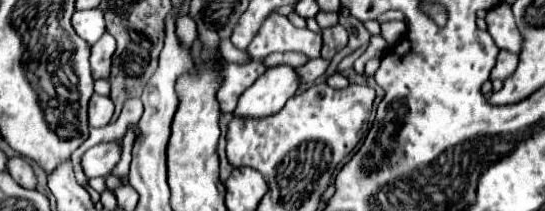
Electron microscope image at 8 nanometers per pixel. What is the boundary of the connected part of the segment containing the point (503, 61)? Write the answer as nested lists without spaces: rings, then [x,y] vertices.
[[[500,49],[498,53],[498,59],[496,59],[496,65],[490,73],[490,79],[506,79],[510,77],[512,71],[516,71],[516,65],[518,65],[518,55],[516,53],[510,53],[506,49]]]

